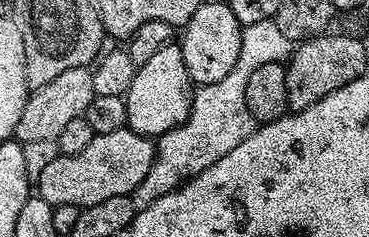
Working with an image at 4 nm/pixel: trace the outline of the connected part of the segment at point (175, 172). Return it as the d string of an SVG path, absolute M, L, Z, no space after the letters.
M275 19L243 25L242 50L238 50L238 62L234 62L234 70L230 70L230 74L218 82L199 85L192 93L192 105L183 124L155 141L156 157L150 166L150 174L146 174L146 178L142 178L142 182L138 182L132 191L132 201L137 210L150 206L150 202L158 202L158 198L193 180L202 174L202 170L214 166L218 158L226 158L230 150L250 138L258 125L250 110L246 110L246 85L254 75L254 70L267 64L287 61L293 47L293 41L288 40L282 30L278 30Z

